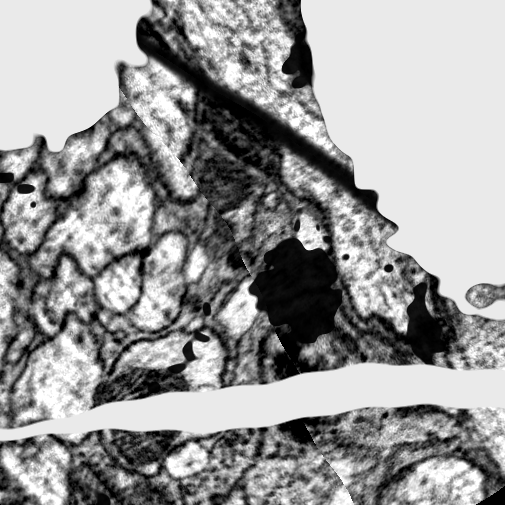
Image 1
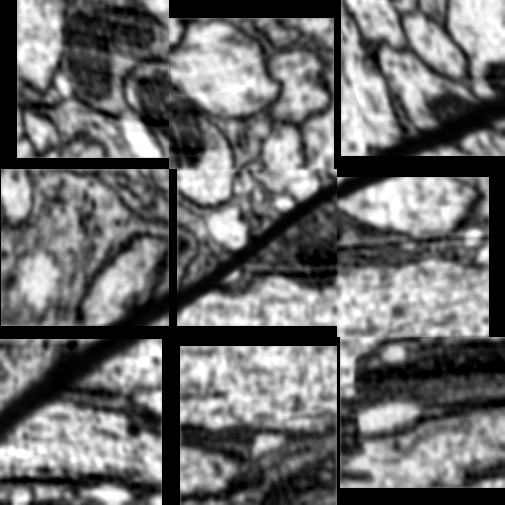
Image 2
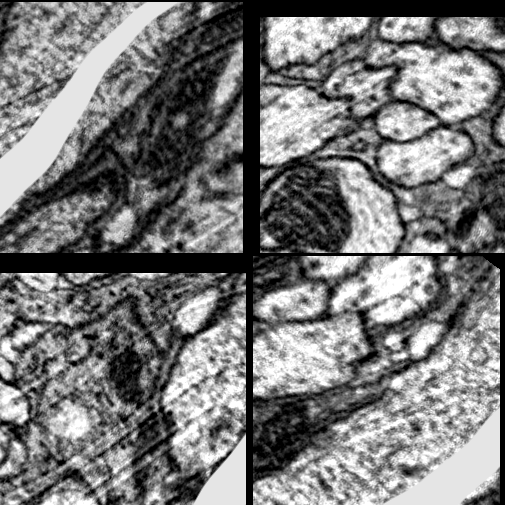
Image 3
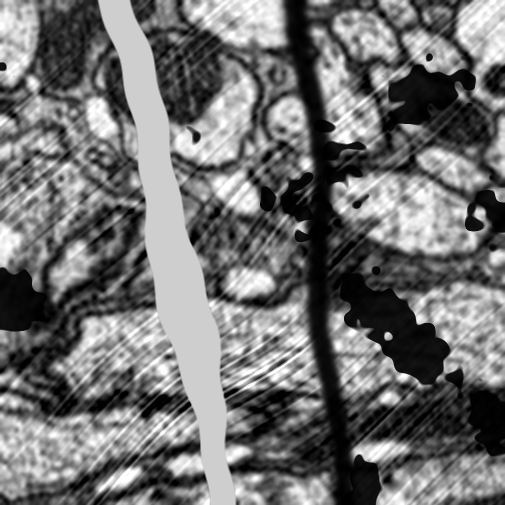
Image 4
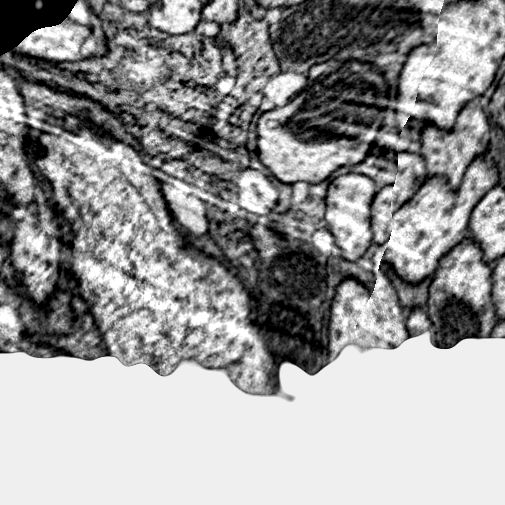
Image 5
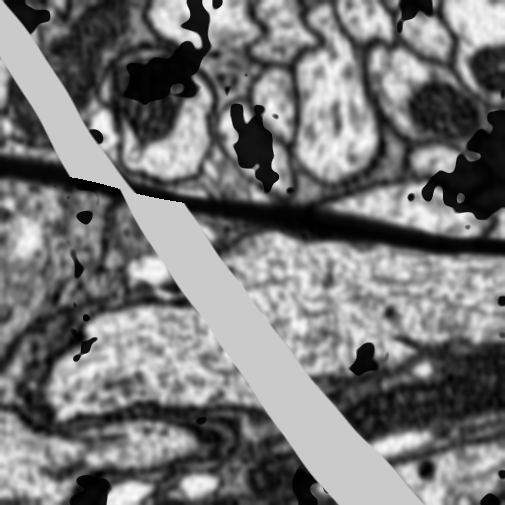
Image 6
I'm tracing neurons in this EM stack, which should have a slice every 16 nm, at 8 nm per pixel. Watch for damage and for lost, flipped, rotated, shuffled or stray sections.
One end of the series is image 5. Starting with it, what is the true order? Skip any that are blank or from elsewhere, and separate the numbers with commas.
5, 6, 3, 1, 4, 2

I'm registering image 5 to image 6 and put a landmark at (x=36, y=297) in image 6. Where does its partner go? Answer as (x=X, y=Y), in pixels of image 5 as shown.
(x=115, y=97)

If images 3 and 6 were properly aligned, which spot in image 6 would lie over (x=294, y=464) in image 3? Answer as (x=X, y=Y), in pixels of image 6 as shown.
(x=320, y=244)

